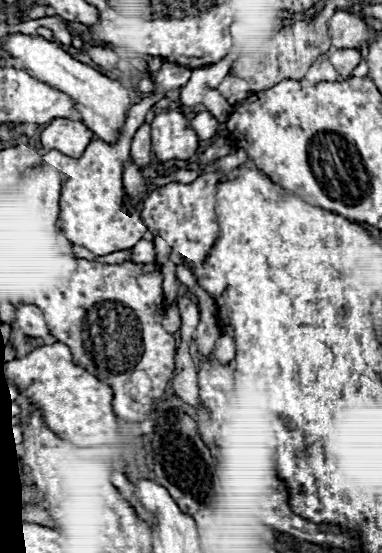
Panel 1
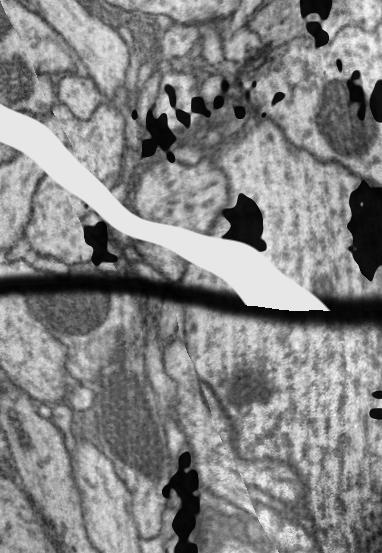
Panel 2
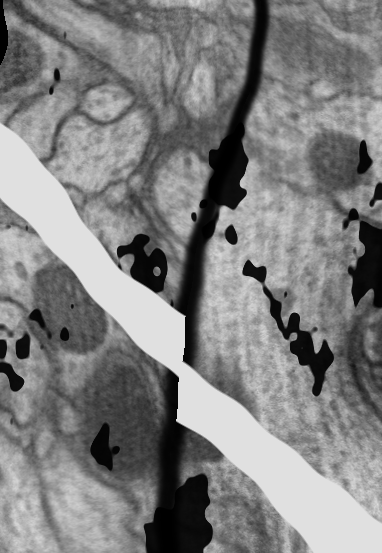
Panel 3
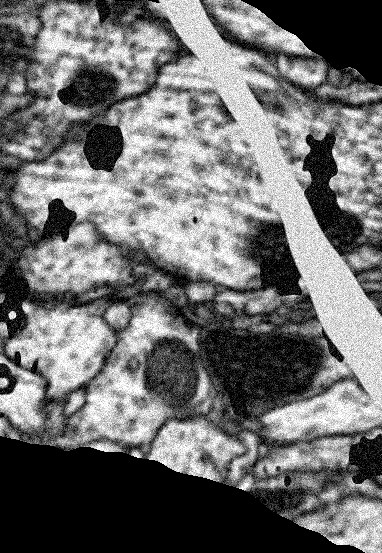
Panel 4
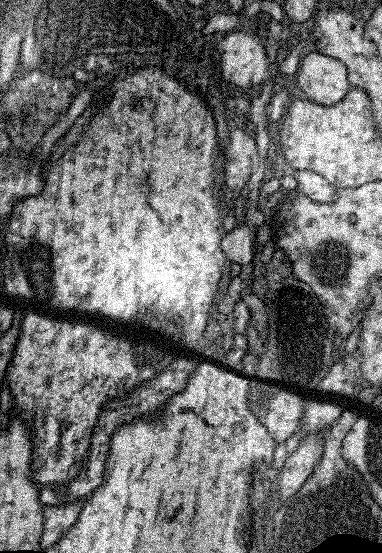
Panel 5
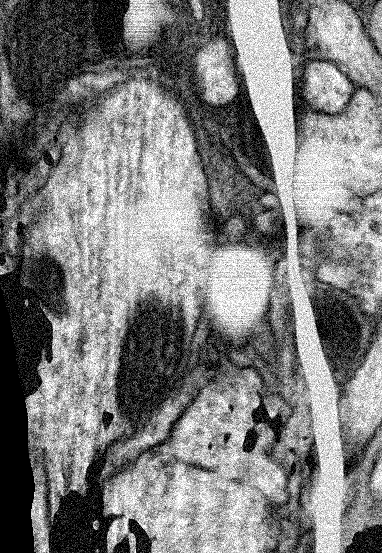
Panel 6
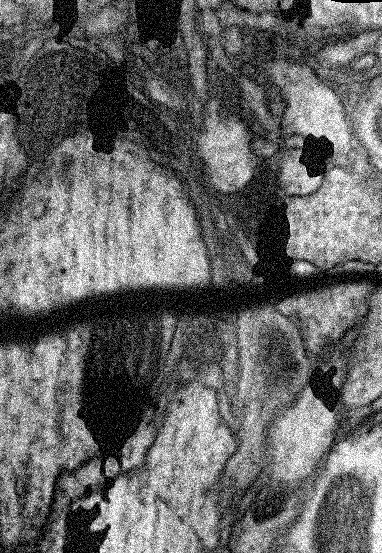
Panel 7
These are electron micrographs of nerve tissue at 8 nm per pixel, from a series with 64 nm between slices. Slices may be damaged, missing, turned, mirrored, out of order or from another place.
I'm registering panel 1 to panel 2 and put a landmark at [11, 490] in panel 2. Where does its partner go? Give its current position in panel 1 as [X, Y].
[41, 534]

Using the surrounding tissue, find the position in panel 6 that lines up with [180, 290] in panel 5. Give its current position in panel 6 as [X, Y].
[174, 301]

